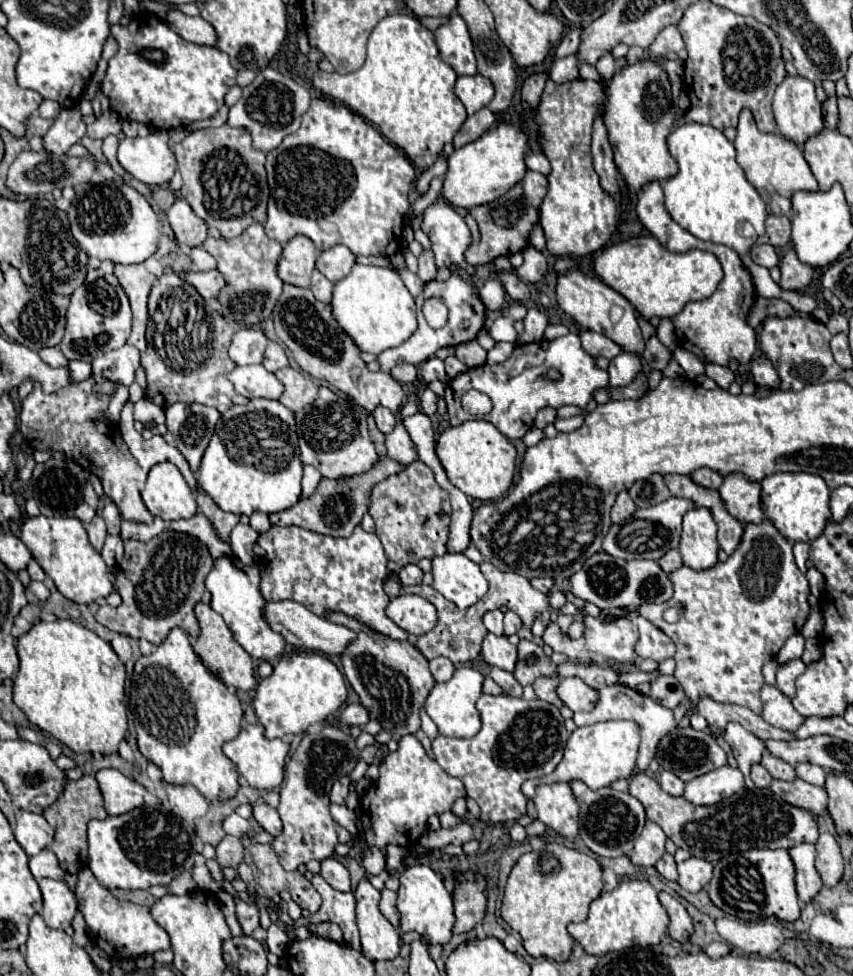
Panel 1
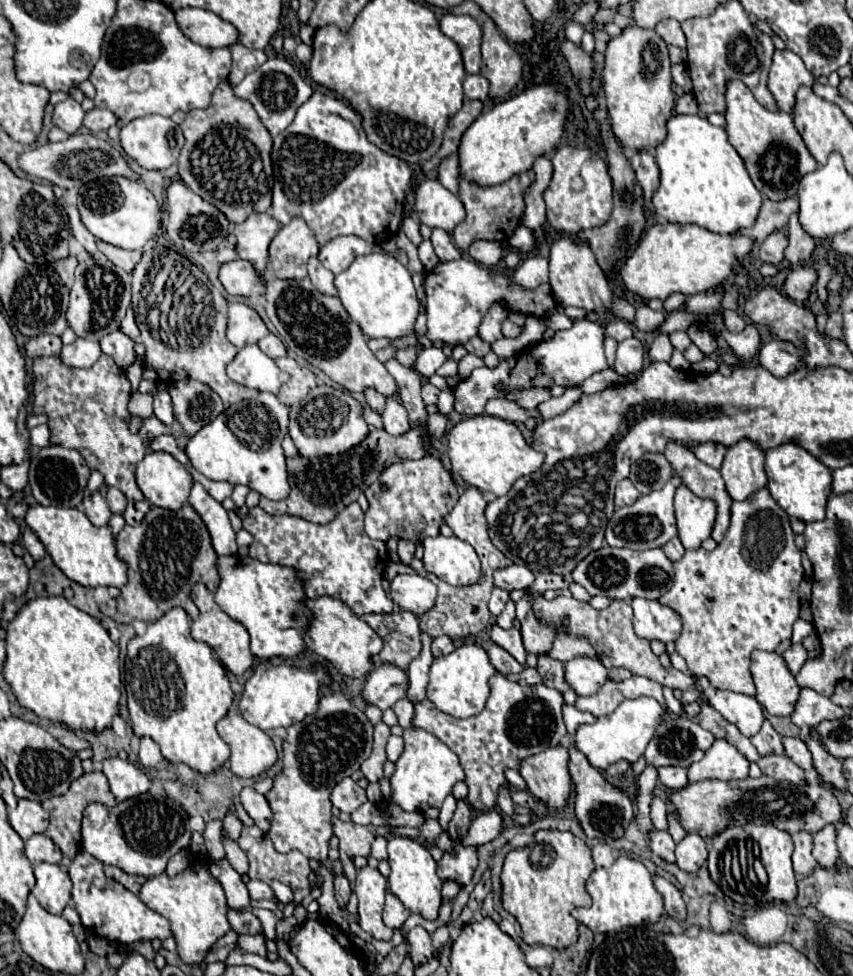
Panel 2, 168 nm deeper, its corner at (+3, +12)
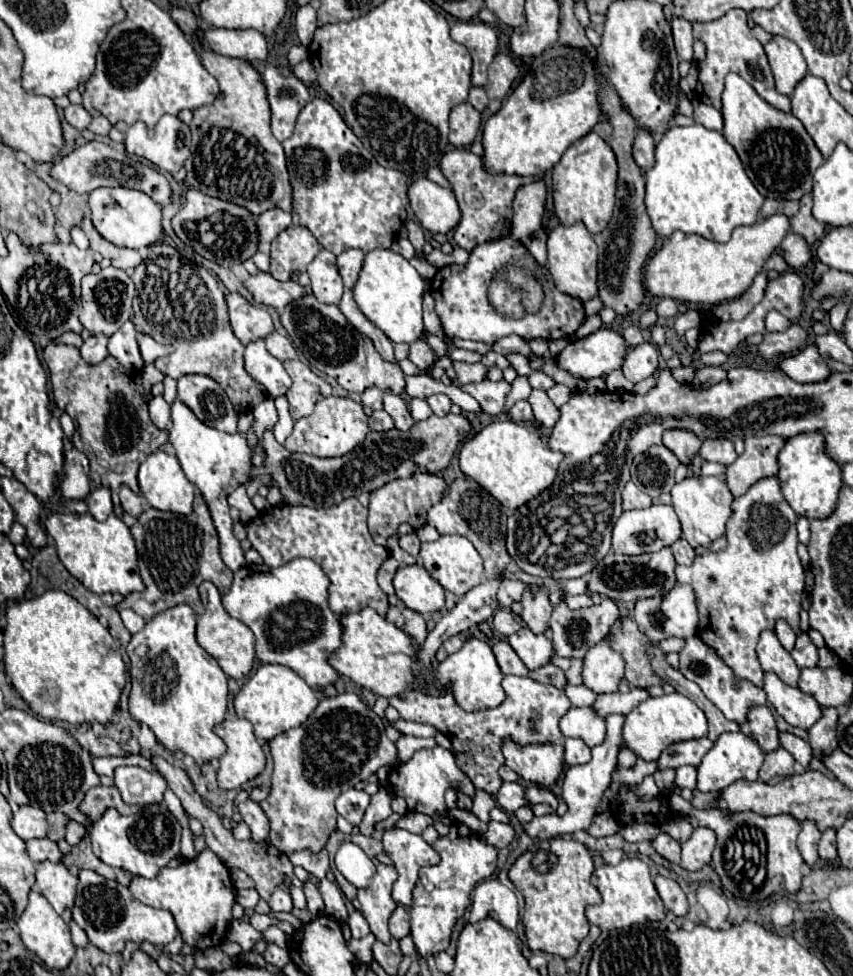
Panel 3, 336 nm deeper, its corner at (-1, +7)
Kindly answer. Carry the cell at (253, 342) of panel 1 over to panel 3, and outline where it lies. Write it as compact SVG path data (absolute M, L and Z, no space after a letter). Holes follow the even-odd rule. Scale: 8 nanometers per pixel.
M227 292L225 300L233 332L243 344L249 344L257 338L265 338L273 332L273 320L265 308L251 304L239 292Z

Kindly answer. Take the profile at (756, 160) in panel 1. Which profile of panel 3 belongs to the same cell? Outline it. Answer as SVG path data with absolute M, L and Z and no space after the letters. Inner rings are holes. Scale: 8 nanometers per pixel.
M729 72L725 78L721 104L725 124L723 136L739 154L745 172L753 186L757 186L759 194L775 200L799 200L803 194L811 192L813 170L817 170L825 158L799 118L767 104L755 88L735 72Z

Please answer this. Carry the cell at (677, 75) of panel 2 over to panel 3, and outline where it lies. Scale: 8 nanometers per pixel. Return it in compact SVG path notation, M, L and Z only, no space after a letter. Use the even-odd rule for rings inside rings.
M691 64L691 70L689 70L689 76L685 80L681 80L681 88L685 90L685 94L691 98L691 92L695 90L695 82L697 82L697 64Z

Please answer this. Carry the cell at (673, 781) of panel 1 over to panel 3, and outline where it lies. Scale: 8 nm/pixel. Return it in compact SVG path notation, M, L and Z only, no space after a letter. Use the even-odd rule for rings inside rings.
M681 766L681 768L677 768L675 786L693 790L695 784L697 784L697 766Z

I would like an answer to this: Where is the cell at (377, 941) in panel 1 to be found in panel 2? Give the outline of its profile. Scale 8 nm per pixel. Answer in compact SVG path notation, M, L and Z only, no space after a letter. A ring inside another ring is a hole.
M363 867L357 873L355 895L359 899L359 925L375 939L391 941L393 931L383 923L381 911L385 903L385 877L371 867Z

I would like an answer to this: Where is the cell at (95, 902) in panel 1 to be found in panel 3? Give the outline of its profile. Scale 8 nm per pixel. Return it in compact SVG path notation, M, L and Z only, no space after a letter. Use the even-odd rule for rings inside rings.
M91 870L79 872L79 888L73 904L73 920L85 930L89 942L107 954L123 952L129 940L131 942L149 940L155 946L165 946L173 942L177 934L177 926L169 910L159 910L141 904L139 900L133 898L129 888L121 886L115 880L107 880Z

